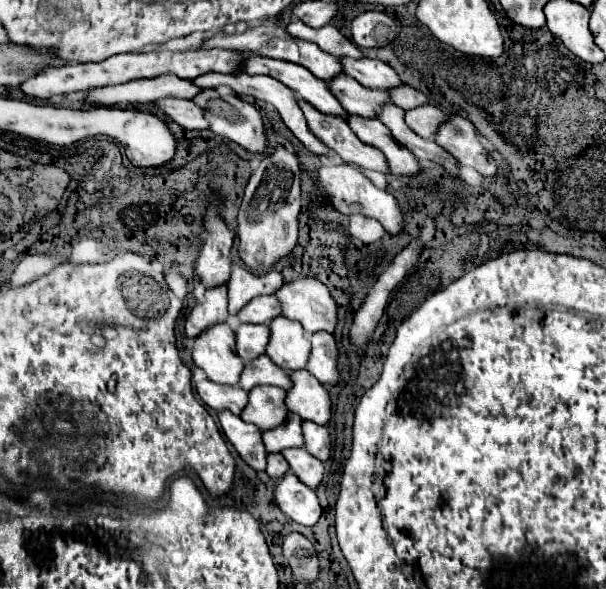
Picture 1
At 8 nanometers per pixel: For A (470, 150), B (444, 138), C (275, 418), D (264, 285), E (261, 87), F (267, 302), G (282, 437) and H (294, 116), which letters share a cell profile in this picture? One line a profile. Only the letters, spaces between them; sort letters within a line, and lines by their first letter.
A B
C
D
E H
F
G

